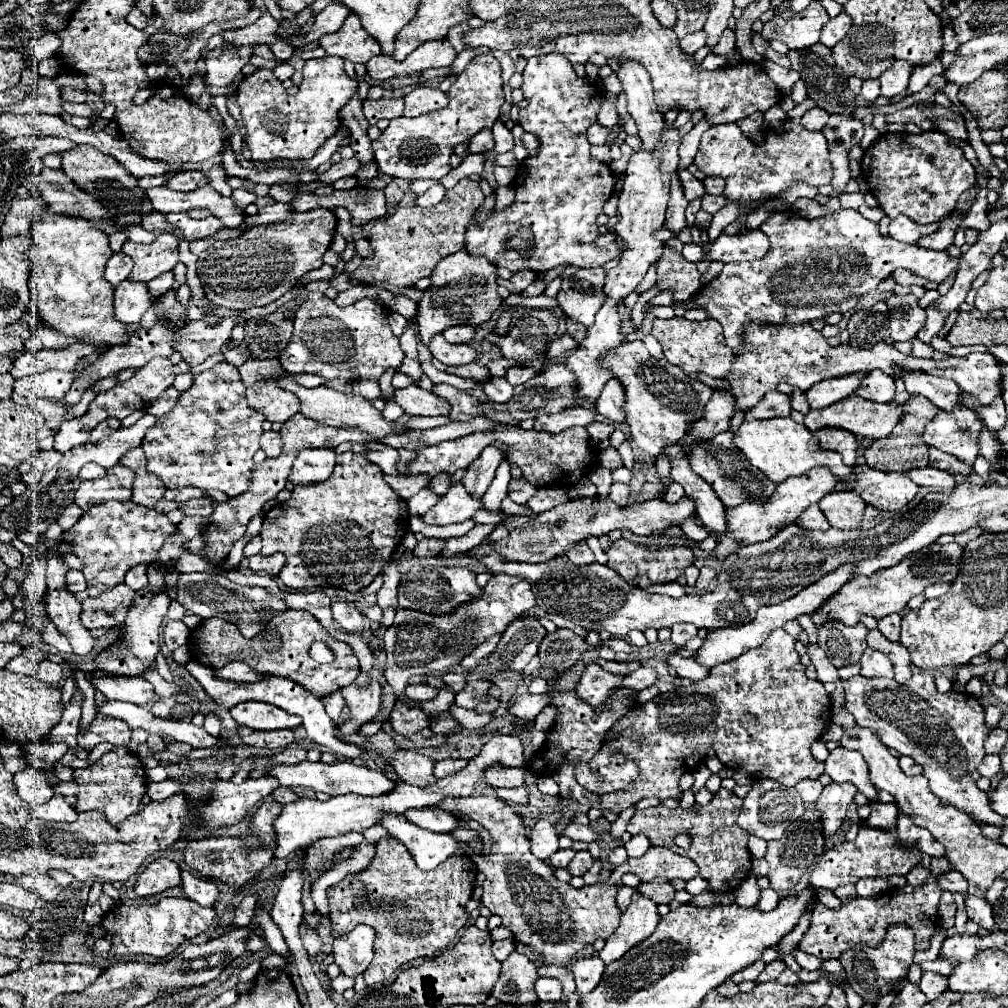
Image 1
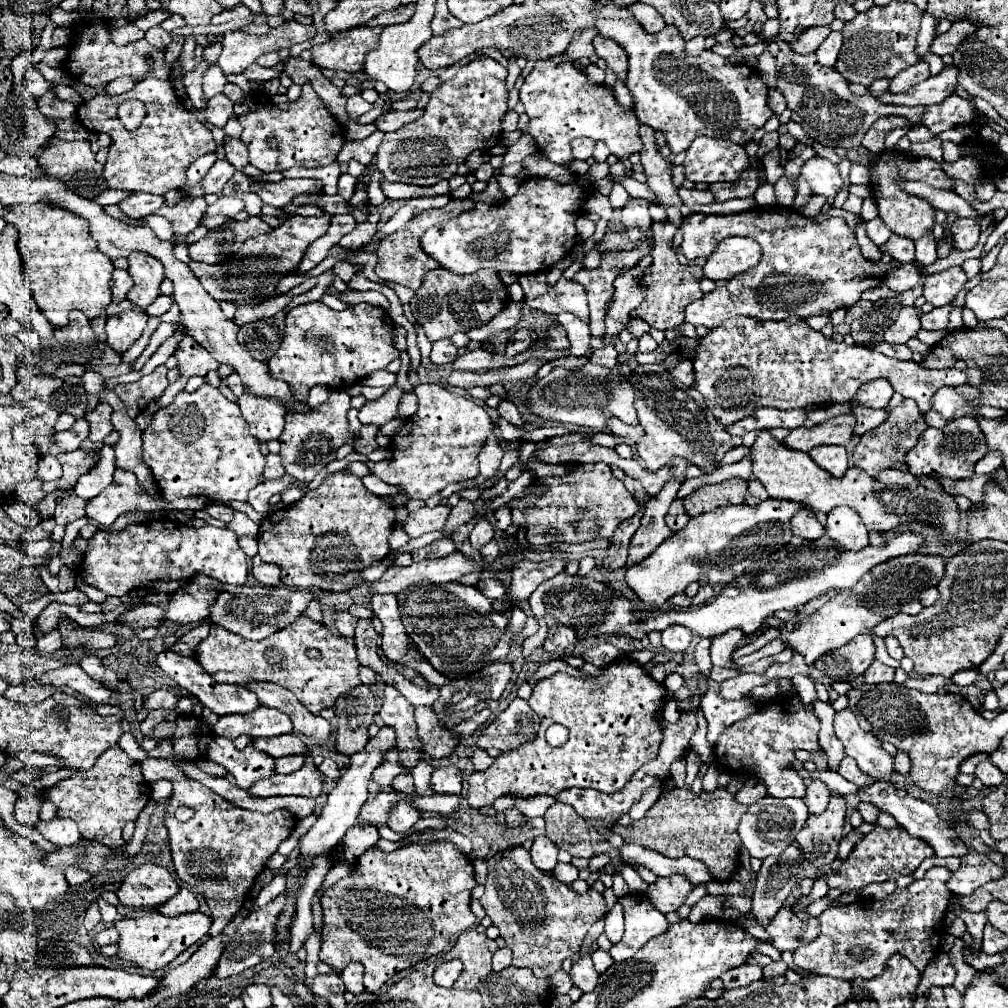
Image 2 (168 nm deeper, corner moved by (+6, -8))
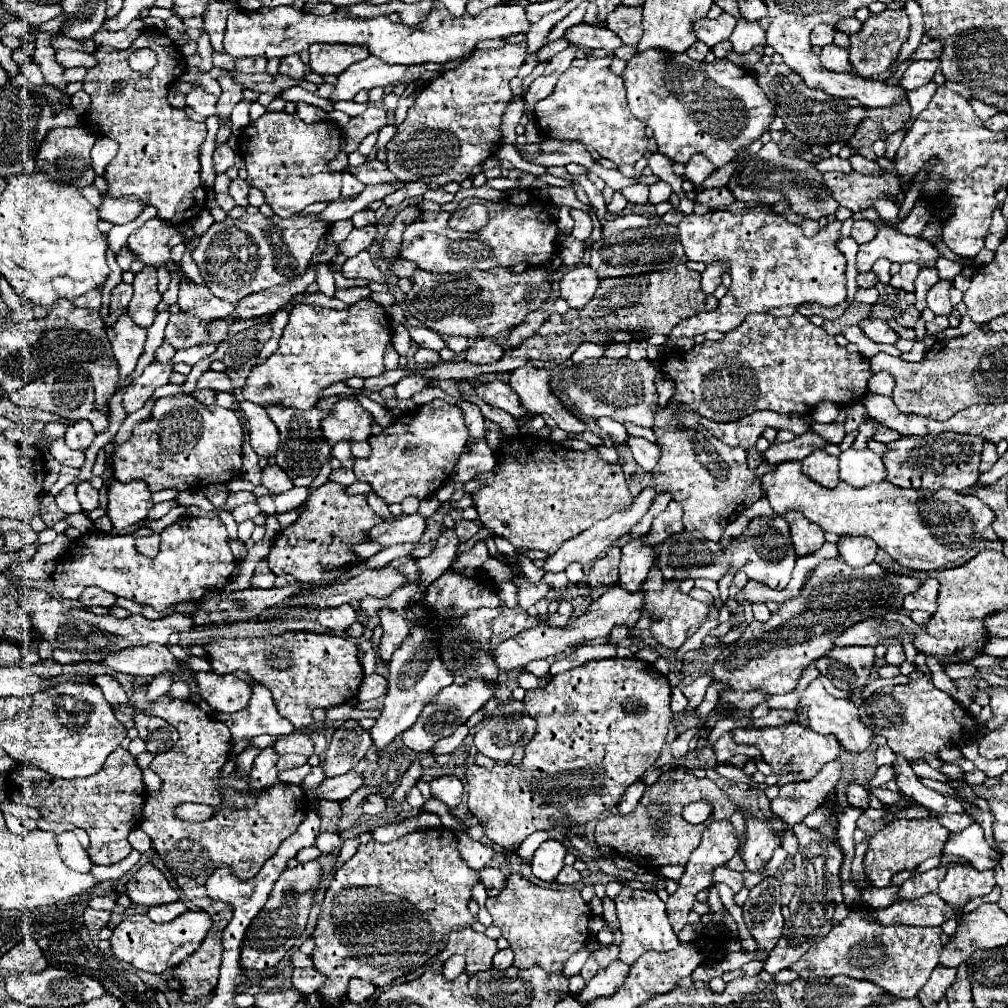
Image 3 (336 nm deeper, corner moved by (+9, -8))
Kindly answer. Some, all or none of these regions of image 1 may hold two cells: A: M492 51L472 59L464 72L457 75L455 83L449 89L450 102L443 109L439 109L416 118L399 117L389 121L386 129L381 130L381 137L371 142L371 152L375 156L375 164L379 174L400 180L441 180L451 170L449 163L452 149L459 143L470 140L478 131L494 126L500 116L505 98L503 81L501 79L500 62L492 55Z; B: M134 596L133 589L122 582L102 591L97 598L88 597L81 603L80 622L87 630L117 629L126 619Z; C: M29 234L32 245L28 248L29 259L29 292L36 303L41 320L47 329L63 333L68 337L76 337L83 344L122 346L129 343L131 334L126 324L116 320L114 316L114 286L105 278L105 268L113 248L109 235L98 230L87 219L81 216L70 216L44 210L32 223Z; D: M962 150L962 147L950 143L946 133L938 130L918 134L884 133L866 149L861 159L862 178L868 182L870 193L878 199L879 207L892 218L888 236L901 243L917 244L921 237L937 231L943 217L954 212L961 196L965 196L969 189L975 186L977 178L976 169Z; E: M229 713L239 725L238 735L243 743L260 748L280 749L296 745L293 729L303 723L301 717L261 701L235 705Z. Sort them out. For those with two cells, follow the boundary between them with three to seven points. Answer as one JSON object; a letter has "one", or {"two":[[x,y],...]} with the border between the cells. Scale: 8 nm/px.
{"A":"one","B":"one","C":"one","D":{"two":[[892,218],[898,214],[905,214],[919,223],[938,222]]},"E":{"two":[[239,726],[245,725],[259,730],[277,728],[290,728],[292,730]]}}

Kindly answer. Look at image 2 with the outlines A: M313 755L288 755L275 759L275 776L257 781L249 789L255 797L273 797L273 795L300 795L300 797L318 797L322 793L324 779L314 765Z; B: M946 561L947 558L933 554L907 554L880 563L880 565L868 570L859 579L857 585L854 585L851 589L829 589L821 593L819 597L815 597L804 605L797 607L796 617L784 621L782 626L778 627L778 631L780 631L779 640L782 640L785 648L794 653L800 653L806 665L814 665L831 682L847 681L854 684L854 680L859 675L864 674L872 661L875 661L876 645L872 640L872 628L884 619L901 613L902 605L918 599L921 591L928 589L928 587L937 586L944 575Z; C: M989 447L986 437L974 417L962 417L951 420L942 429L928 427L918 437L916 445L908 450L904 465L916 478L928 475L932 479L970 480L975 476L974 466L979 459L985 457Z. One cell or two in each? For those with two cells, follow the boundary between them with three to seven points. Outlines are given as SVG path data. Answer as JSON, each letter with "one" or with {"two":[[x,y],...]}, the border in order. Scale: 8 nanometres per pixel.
{"A":{"two":[[306,755],[303,764],[299,768],[286,774],[276,774]]},"B":{"two":[[870,632],[864,631],[857,634],[848,642],[820,656],[814,664]]},"C":"one"}

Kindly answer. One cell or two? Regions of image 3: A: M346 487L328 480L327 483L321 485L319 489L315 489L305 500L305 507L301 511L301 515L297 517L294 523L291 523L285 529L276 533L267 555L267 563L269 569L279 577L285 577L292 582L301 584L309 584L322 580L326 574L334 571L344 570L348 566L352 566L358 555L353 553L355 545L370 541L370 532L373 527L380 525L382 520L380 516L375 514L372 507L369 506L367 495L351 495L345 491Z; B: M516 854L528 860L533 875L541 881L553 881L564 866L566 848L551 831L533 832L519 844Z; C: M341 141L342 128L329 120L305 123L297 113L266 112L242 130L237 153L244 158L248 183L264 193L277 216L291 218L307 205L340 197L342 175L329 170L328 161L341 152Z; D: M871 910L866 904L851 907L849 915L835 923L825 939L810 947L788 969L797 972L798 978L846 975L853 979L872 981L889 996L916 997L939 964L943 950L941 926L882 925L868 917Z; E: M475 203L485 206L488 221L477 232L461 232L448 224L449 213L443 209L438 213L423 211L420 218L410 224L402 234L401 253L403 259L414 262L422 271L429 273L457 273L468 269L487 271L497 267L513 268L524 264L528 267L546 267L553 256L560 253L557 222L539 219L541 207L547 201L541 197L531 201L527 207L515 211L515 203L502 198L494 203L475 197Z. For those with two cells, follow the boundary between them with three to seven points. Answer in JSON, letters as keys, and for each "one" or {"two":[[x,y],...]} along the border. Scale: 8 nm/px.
{"A":"one","B":{"two":[[553,836],[545,840],[530,855],[528,860]]},"C":"one","D":"one","E":"one"}

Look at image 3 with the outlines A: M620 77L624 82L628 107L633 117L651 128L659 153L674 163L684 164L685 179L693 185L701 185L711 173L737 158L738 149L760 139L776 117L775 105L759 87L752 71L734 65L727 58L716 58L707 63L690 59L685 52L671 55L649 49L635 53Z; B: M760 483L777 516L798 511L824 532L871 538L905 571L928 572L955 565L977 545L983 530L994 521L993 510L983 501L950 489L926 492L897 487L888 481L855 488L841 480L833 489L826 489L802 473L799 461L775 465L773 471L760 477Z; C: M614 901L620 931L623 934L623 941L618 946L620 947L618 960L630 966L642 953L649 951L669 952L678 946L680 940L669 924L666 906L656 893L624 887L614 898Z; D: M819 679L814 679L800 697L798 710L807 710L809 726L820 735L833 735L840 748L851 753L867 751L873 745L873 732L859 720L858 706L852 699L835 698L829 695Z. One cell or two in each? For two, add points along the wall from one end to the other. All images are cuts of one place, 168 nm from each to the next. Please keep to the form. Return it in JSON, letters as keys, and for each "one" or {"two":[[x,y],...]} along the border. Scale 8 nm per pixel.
{"A":{"two":[[684,164],[694,153],[700,152],[714,166],[718,167]]},"B":"one","C":"one","D":"one"}

